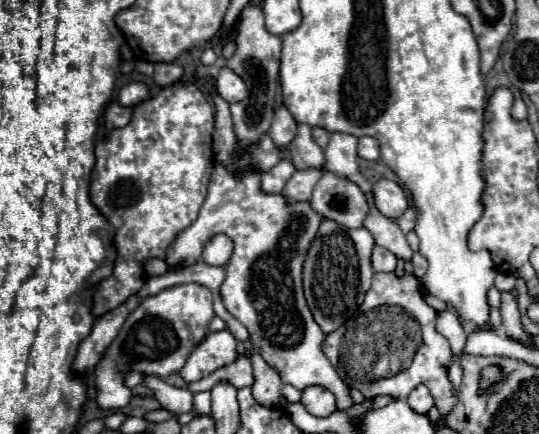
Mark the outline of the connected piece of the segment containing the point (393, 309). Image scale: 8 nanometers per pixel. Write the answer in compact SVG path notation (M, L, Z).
M396 271L376 273L360 305L360 317L352 321L352 329L348 325L336 329L322 345L340 379L370 399L376 395L406 399L414 385L424 383L434 397L440 417L446 417L458 403L458 393L448 381L448 367L454 363L454 355L450 343L434 327L436 311L426 305L420 281L412 273L402 277Z

